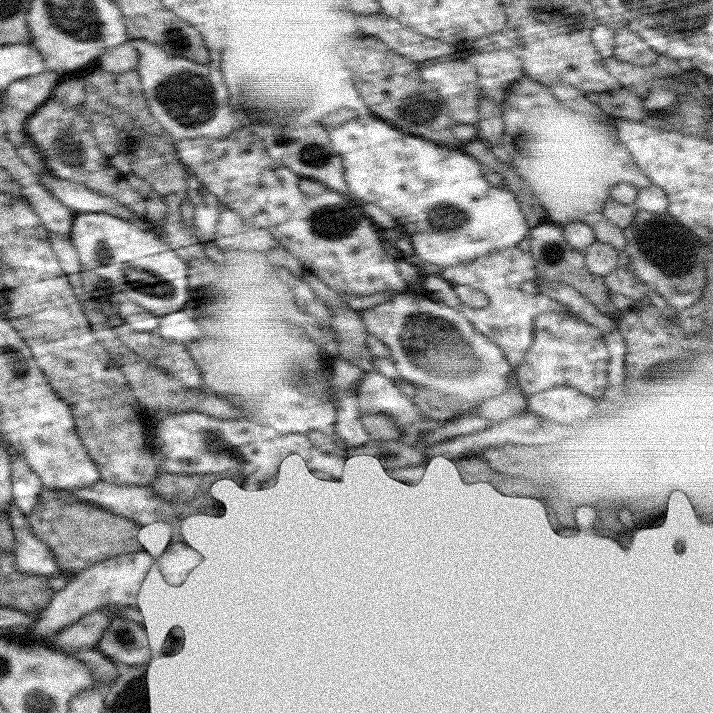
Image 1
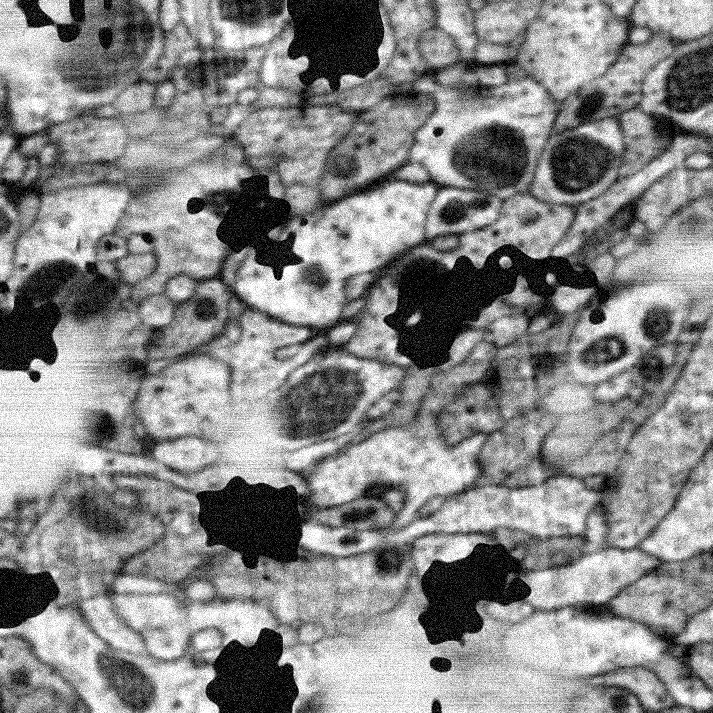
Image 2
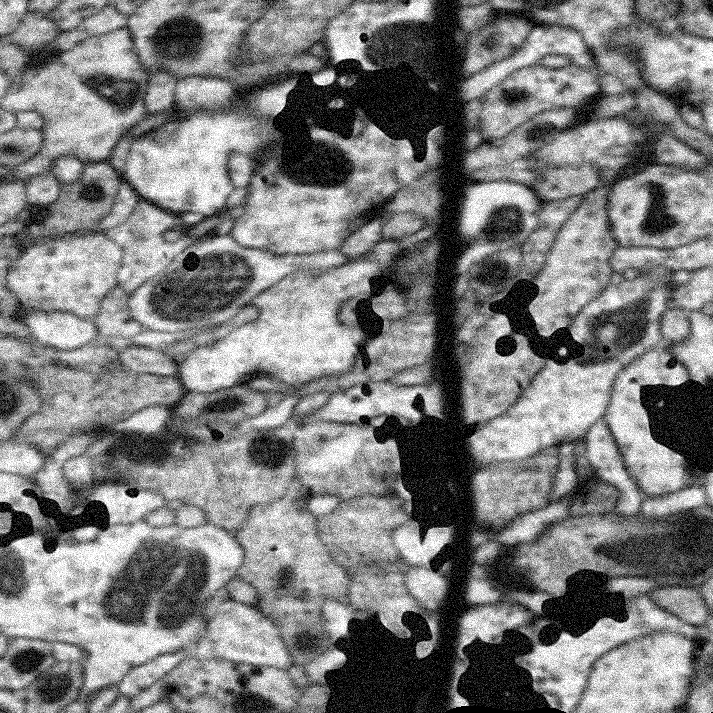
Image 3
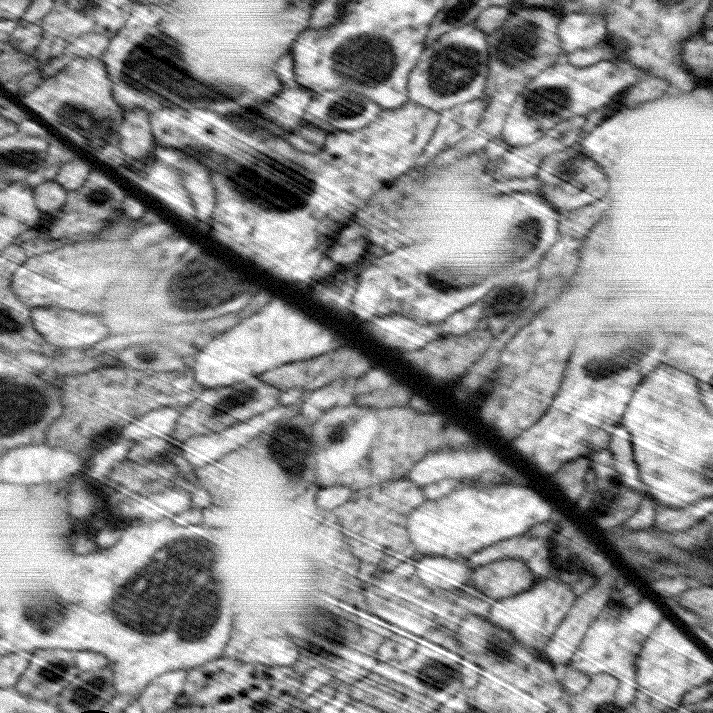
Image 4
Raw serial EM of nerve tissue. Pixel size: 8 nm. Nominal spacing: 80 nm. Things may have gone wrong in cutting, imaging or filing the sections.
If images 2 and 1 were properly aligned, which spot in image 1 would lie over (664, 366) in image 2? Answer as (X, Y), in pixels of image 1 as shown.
(93, 299)

